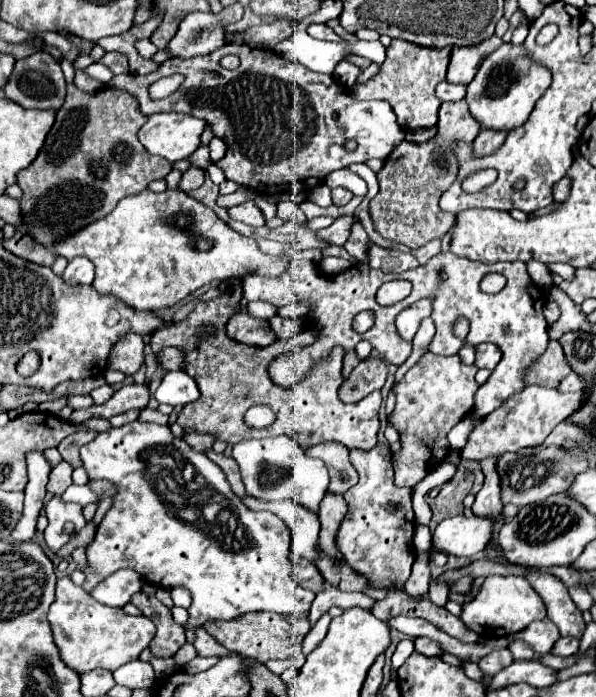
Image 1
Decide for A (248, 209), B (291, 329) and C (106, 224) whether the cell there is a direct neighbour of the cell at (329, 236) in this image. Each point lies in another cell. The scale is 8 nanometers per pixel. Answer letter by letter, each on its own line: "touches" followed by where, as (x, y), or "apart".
A: apart
B: apart
C: touches (326, 242)

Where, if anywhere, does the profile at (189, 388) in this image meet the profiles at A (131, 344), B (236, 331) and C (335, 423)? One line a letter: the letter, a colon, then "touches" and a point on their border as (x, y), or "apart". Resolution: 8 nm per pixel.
A: apart
B: apart
C: touches (197, 387)

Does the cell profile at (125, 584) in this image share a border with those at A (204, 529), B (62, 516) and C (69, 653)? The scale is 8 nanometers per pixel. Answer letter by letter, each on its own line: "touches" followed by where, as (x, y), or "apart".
A: touches (118, 571)
B: apart
C: touches (102, 602)

